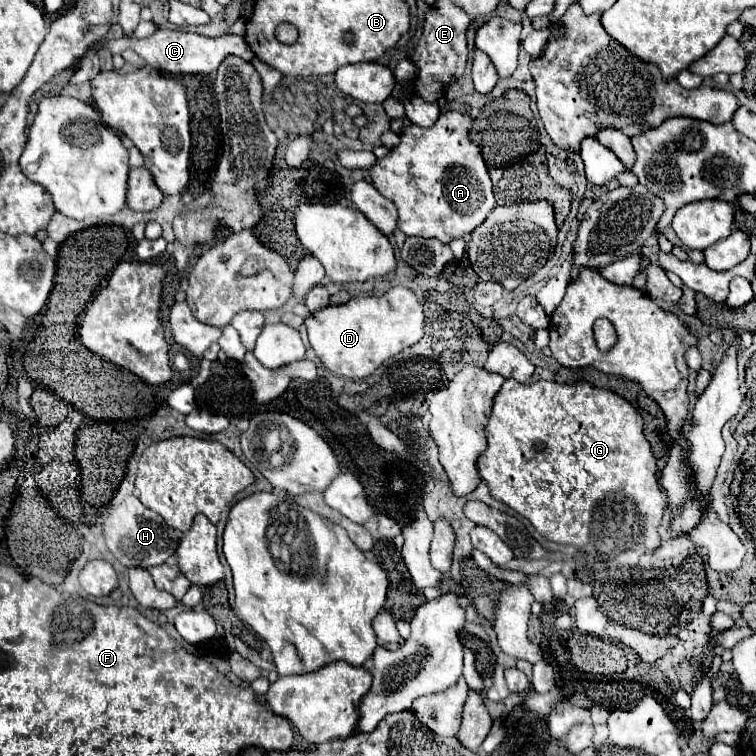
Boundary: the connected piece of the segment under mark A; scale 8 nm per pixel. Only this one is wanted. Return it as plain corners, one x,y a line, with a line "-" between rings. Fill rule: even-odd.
442,112
432,128
404,126
400,144
370,168
372,186
398,208
398,228
406,236
436,238
450,244
484,222
496,206
490,174
482,152
468,138
472,118
460,112

